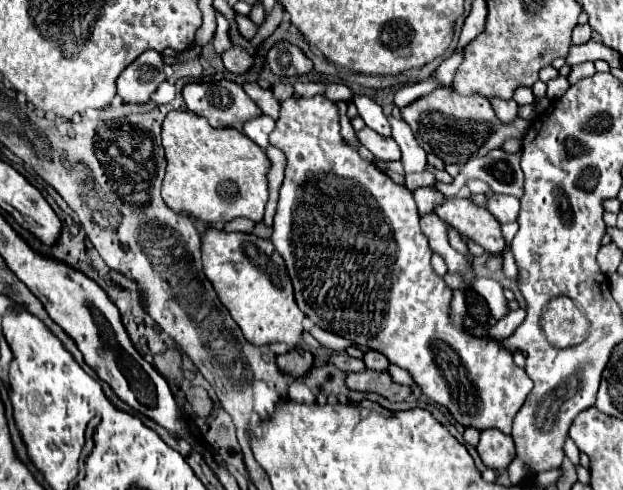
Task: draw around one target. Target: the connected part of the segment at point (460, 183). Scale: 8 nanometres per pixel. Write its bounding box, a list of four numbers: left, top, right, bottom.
[436,149,524,199]

